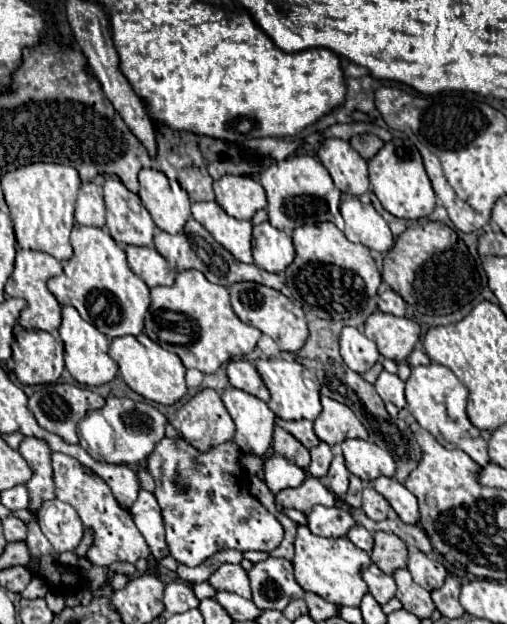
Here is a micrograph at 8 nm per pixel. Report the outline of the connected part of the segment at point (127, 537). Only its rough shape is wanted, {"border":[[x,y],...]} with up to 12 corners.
{"border":[[52,454],[56,498],[94,530],[86,558],[136,564],[150,550],[128,510],[76,458]]}

